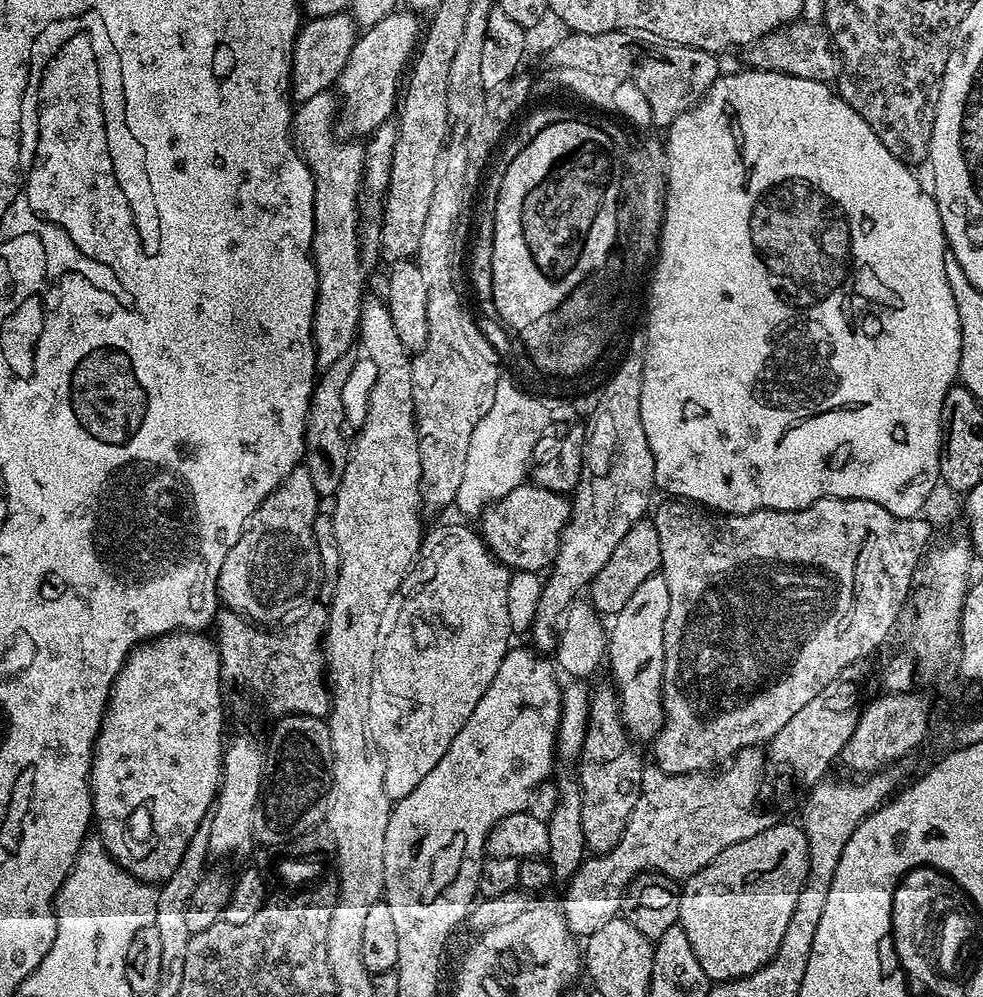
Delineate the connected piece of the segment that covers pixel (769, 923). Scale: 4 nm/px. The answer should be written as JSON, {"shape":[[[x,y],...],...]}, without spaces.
{"shape":[[[774,822],[766,830],[734,846],[726,846],[679,889],[678,926],[690,938],[694,958],[709,981],[741,980],[778,954],[798,894],[808,880],[808,843],[799,823]]]}

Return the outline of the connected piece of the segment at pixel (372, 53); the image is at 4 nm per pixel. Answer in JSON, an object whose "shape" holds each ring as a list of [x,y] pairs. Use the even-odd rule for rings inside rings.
{"shape":[[[397,10],[357,35],[350,58],[346,58],[346,66],[335,82],[335,87],[341,92],[334,121],[334,131],[339,139],[352,142],[357,138],[367,138],[397,111],[402,81],[422,39],[422,24],[415,19],[419,20],[411,11]]]}

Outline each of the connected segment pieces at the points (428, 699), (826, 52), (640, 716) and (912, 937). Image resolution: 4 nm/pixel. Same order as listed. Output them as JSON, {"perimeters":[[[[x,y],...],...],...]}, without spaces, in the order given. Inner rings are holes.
{"perimeters":[[[[440,524],[437,528],[432,528],[423,533],[420,541],[420,555],[416,558],[411,570],[402,585],[404,596],[404,612],[412,616],[412,624],[416,628],[392,628],[383,633],[376,650],[376,666],[372,674],[372,693],[370,694],[370,715],[368,717],[368,735],[378,753],[379,759],[384,761],[384,792],[389,801],[395,802],[406,798],[434,766],[446,754],[450,742],[454,742],[454,734],[462,730],[466,718],[474,714],[474,706],[478,706],[478,698],[486,694],[490,682],[494,682],[494,674],[498,674],[498,666],[502,666],[502,658],[506,658],[510,647],[508,639],[514,636],[510,624],[510,613],[507,605],[508,600],[508,581],[510,577],[509,569],[499,563],[495,556],[488,551],[483,539],[475,531],[472,532],[464,524]]],[[[803,18],[775,28],[761,40],[747,45],[742,55],[748,68],[760,68],[763,72],[781,72],[827,85],[831,85],[842,71],[840,57],[827,28],[820,24],[809,24]]],[[[657,574],[646,578],[630,598],[626,598],[626,606],[615,613],[616,620],[610,624],[610,639],[607,641],[606,664],[612,667],[612,676],[617,696],[620,697],[620,720],[624,729],[633,741],[655,741],[664,725],[664,627],[666,626],[666,610],[670,610],[670,590],[666,590],[666,578]]],[[[923,863],[910,866],[890,898],[890,922],[894,925],[895,939],[899,941],[901,965],[912,966],[908,964],[936,960],[940,974],[956,968],[962,946],[966,946],[960,922],[966,914],[966,896],[958,888],[962,888],[960,879],[951,872],[940,871],[937,865]]]]}

